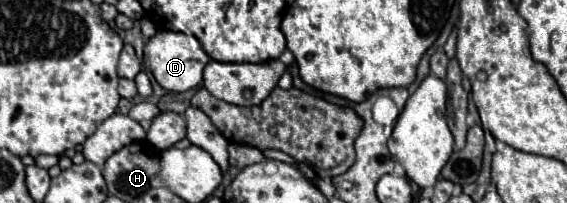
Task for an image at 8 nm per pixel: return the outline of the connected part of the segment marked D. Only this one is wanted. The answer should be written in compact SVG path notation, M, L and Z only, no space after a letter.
M159 31L153 35L143 49L143 67L151 69L157 83L169 91L187 91L197 87L203 81L203 67L209 63L209 55L203 51L201 43L193 35L177 33L177 31Z

